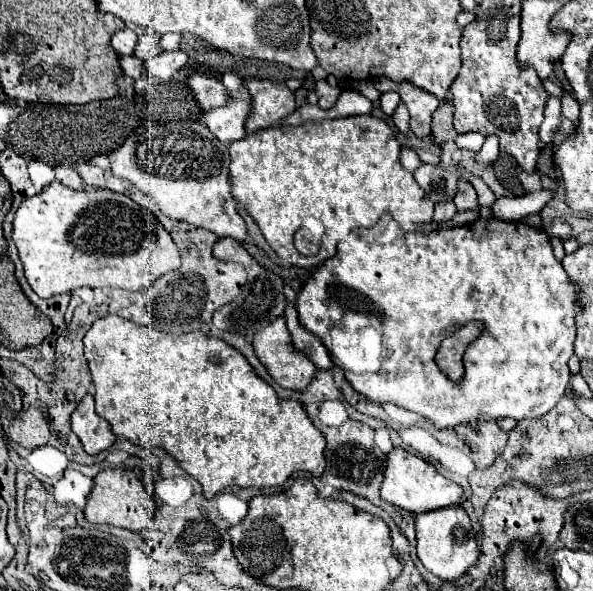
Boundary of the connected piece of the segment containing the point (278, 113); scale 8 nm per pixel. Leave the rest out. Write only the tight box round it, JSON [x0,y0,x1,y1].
[243,77,293,133]

